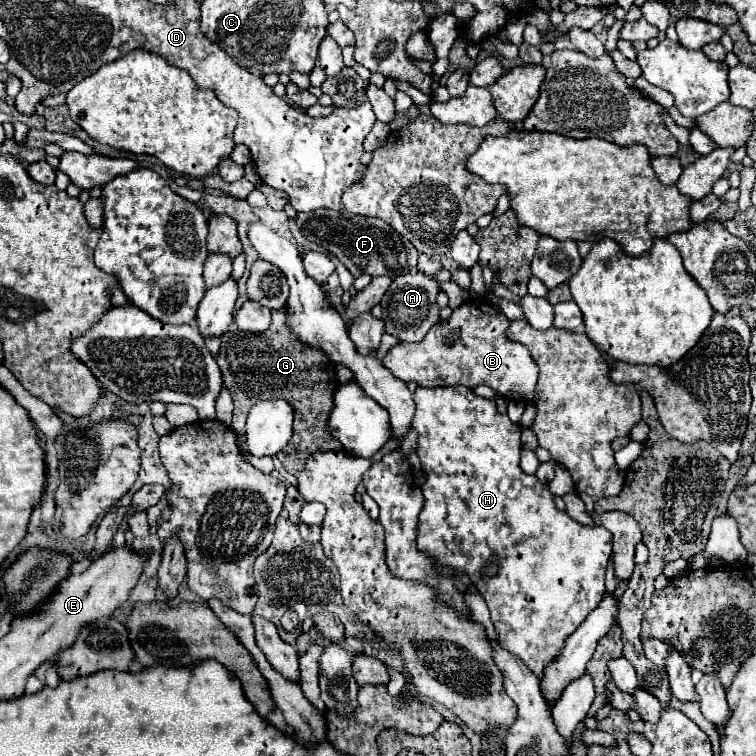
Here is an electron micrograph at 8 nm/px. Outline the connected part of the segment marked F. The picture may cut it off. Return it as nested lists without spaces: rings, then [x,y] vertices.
[[[316,209],[310,213],[298,213],[294,223],[304,233],[306,239],[336,255],[354,277],[360,277],[362,273],[368,273],[372,277],[374,275],[398,277],[402,273],[410,273],[416,269],[418,251],[408,243],[408,239],[398,235],[398,231],[394,231],[382,219],[352,215],[346,211]]]

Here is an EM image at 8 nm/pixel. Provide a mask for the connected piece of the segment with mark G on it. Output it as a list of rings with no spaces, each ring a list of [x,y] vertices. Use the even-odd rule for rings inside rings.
[[[278,309],[272,313],[272,325],[264,333],[244,333],[228,331],[222,337],[220,353],[216,363],[222,371],[224,385],[234,399],[234,419],[232,429],[238,435],[244,435],[244,423],[250,407],[262,399],[286,399],[294,407],[294,437],[278,453],[284,469],[292,475],[300,473],[306,467],[306,461],[316,451],[342,451],[342,443],[328,431],[330,411],[334,407],[334,391],[338,389],[338,379],[334,363],[322,357],[306,345],[296,345],[296,339],[290,335],[284,311]],[[306,353],[314,353],[314,359],[306,365]]]

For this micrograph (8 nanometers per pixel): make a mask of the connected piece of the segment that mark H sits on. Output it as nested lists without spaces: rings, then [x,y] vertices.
[[[454,385],[454,387],[418,387],[414,391],[414,403],[416,403],[416,413],[412,419],[412,427],[418,431],[418,449],[416,455],[420,457],[422,469],[426,473],[426,483],[422,485],[422,495],[424,495],[424,507],[418,515],[418,549],[426,555],[430,555],[436,563],[454,569],[456,573],[464,573],[470,577],[472,585],[476,587],[476,591],[484,597],[490,615],[492,615],[492,623],[496,627],[498,633],[498,645],[514,655],[518,655],[532,671],[534,675],[542,681],[546,665],[552,663],[558,653],[564,647],[564,641],[570,633],[574,633],[580,625],[582,619],[586,619],[590,607],[594,607],[594,603],[598,603],[598,595],[602,595],[604,591],[604,573],[606,573],[606,563],[612,555],[612,535],[610,531],[602,529],[602,527],[584,527],[580,523],[576,523],[572,517],[568,517],[564,511],[560,511],[554,503],[554,495],[550,493],[546,483],[540,483],[536,479],[536,475],[526,475],[520,469],[520,451],[522,451],[522,443],[520,443],[520,425],[512,423],[506,415],[500,415],[496,409],[496,403],[484,397],[478,397],[470,387],[462,387],[462,385]]]

